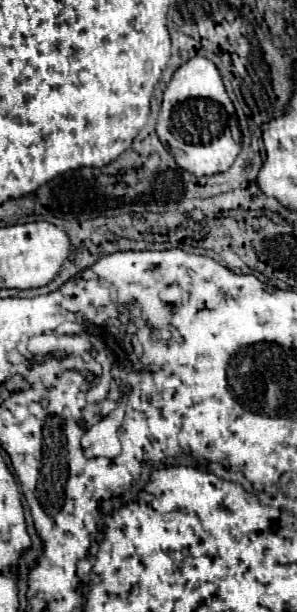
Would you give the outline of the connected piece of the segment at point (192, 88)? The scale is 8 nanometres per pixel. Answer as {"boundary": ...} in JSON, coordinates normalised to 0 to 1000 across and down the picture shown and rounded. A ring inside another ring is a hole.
{"boundary":[[[660,92],[586,118],[566,144],[552,147],[525,216],[545,235],[572,242],[593,268],[653,288],[761,281],[788,268],[808,248],[815,216],[788,170],[754,144],[747,121],[714,98]]]}

